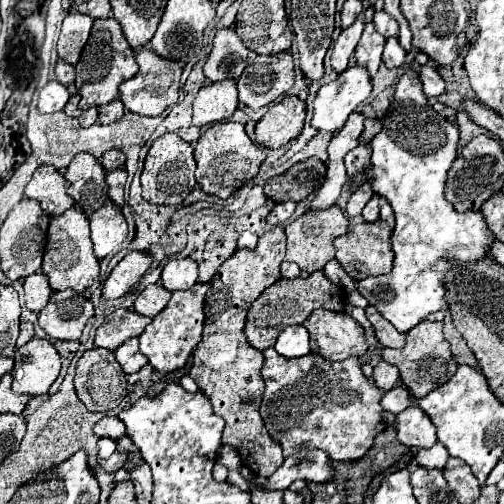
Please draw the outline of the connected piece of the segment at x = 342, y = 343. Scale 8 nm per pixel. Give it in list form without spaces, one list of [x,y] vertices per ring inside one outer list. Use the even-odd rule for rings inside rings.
[[[316,309],[304,321],[304,327],[310,333],[312,353],[328,361],[342,361],[352,355],[362,357],[368,349],[364,329],[346,313]]]

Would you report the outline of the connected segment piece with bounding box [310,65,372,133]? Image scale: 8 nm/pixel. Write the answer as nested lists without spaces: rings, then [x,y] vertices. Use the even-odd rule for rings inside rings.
[[[350,65],[334,81],[322,85],[314,97],[312,127],[338,133],[348,115],[370,95],[372,83],[364,67]]]

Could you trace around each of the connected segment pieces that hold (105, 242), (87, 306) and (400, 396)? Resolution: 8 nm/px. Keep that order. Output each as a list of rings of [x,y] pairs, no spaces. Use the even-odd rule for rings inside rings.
[[[106,201],[104,207],[100,207],[90,215],[90,229],[92,229],[94,255],[98,259],[104,259],[128,237],[126,219],[118,211],[118,207],[112,205],[112,201]]]
[[[76,291],[52,293],[48,305],[38,313],[38,325],[52,339],[76,341],[82,335],[86,321],[92,317],[92,301]]]
[[[394,387],[394,389],[390,389],[390,391],[382,397],[380,403],[382,403],[382,409],[384,409],[384,411],[390,411],[390,413],[397,415],[400,411],[406,409],[406,405],[408,405],[408,393],[406,393],[406,389],[402,389],[402,387]]]

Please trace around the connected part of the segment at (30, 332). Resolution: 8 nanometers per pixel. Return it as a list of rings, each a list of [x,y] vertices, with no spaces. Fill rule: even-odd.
[[[24,321],[20,323],[20,335],[18,335],[18,341],[16,341],[16,347],[22,347],[26,345],[30,339],[34,337],[34,327],[30,321]]]

